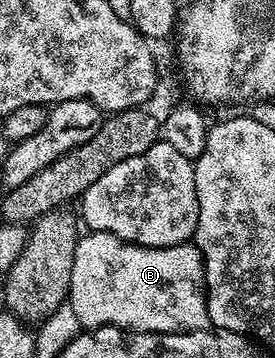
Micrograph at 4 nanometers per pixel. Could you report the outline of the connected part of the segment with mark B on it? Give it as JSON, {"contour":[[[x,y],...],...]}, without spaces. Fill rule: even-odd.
{"contour":[[[88,230],[73,253],[73,273],[67,299],[83,329],[119,327],[123,331],[153,331],[169,335],[205,331],[211,327],[207,312],[207,289],[203,281],[203,254],[191,241],[168,247],[142,247],[121,241],[113,233]]]}

